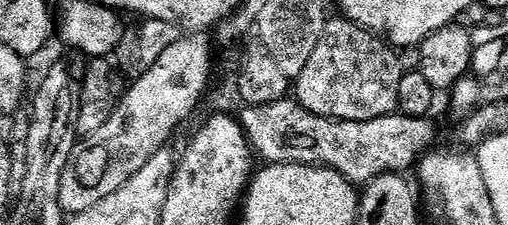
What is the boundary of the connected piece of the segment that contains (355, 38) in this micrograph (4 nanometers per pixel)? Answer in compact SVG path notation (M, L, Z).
M345 16L331 17L327 21L324 32L320 36L320 44L316 44L316 52L312 52L312 60L308 60L308 64L304 64L304 72L300 72L300 76L296 80L296 100L308 112L312 112L316 116L324 116L325 118L335 118L341 122L363 122L364 120L376 120L383 118L389 114L395 113L398 110L398 93L400 92L400 80L403 76L403 70L398 63L398 55L379 35L371 34L365 30L357 22L350 21Z

